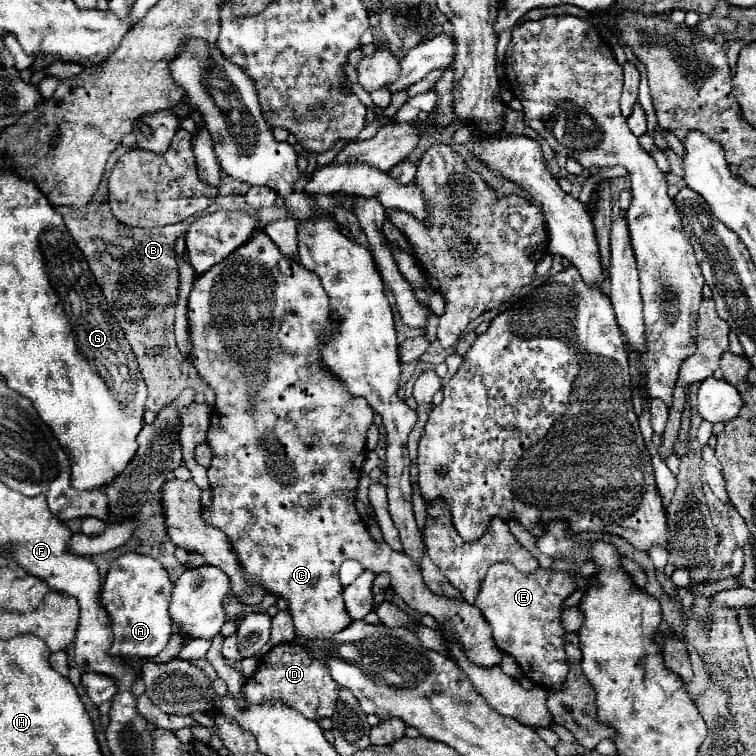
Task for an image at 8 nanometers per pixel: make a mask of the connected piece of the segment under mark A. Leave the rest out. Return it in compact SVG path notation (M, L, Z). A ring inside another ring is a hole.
M126 552L112 560L102 586L102 602L114 630L114 642L110 648L112 656L146 660L158 656L164 650L172 636L172 624L168 614L170 592L172 582L166 568L152 556Z

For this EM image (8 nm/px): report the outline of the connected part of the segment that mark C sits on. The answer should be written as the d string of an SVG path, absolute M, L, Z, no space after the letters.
M258 228L258 232L252 236L252 240L248 240L248 244L242 244L240 248L236 248L236 252L232 252L232 256L224 258L220 264L212 266L208 272L204 272L196 278L190 298L188 298L188 324L190 324L190 342L192 342L192 364L198 370L198 374L206 380L206 384L212 386L216 392L216 404L214 404L216 410L212 412L212 422L210 422L210 430L208 430L208 446L212 450L212 464L208 466L212 504L208 508L200 508L200 516L206 524L226 532L226 536L232 544L232 550L240 556L240 566L244 568L244 578L248 580L248 584L260 584L266 592L276 594L288 602L288 612L294 620L296 636L332 638L336 632L344 630L352 622L346 612L344 600L342 600L342 584L338 578L338 570L344 560L356 560L366 570L372 570L376 574L386 572L392 578L394 592L412 610L416 610L420 614L432 614L436 620L442 620L446 626L446 634L452 638L460 638L460 642L466 648L468 658L474 664L480 664L480 666L498 664L502 660L502 652L496 648L496 642L492 640L490 624L484 620L484 616L480 616L480 610L464 600L432 594L422 580L420 568L406 554L394 552L388 544L376 544L370 538L364 520L356 512L356 486L360 480L362 462L366 458L366 450L364 450L366 448L366 432L372 424L374 412L372 412L372 406L364 398L350 396L346 384L340 378L332 376L332 372L328 372L328 368L322 364L320 352L322 352L324 344L330 340L330 332L336 326L336 322L330 318L330 302L328 302L328 296L320 284L320 278L314 272L300 266L296 260L284 256L278 250L278 246L270 240L270 236L262 228Z

